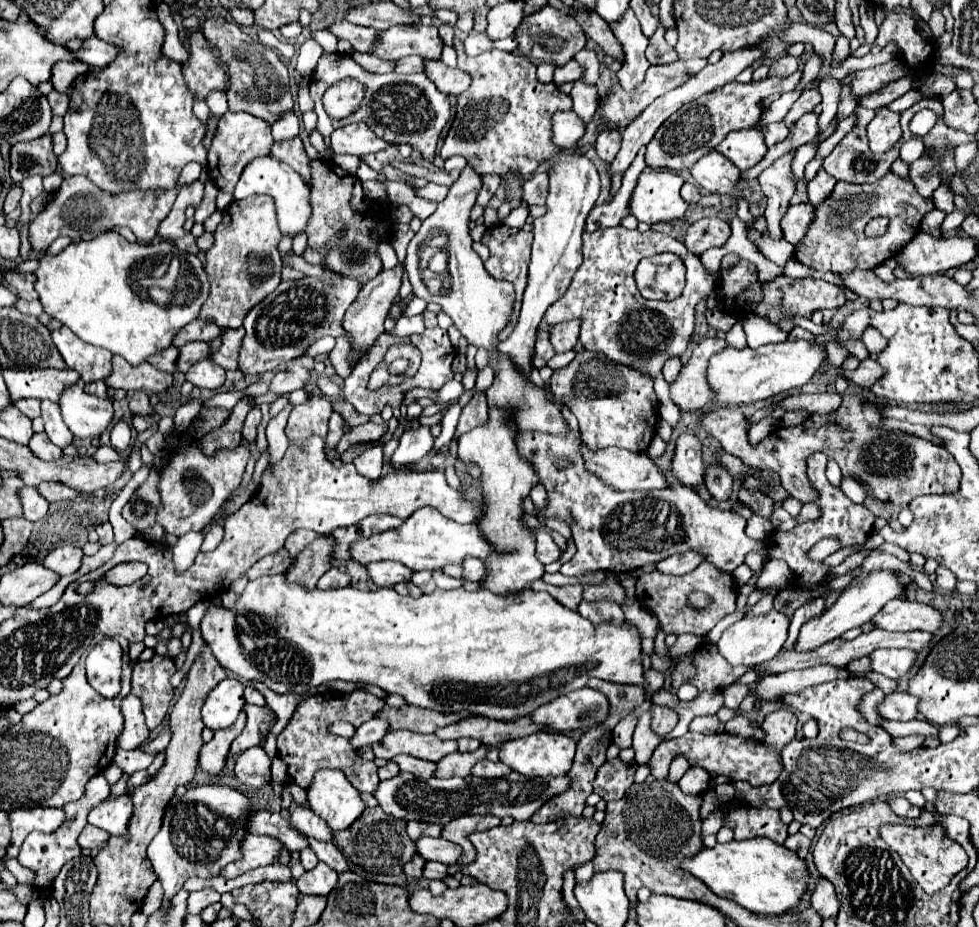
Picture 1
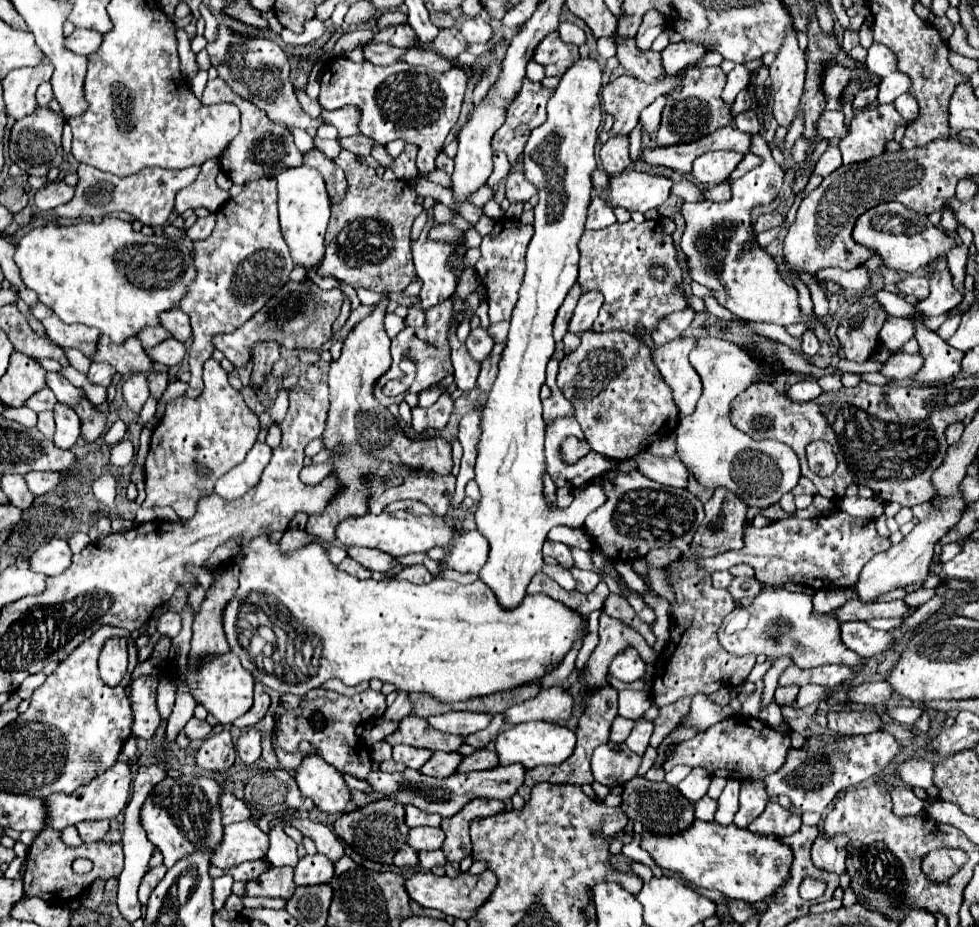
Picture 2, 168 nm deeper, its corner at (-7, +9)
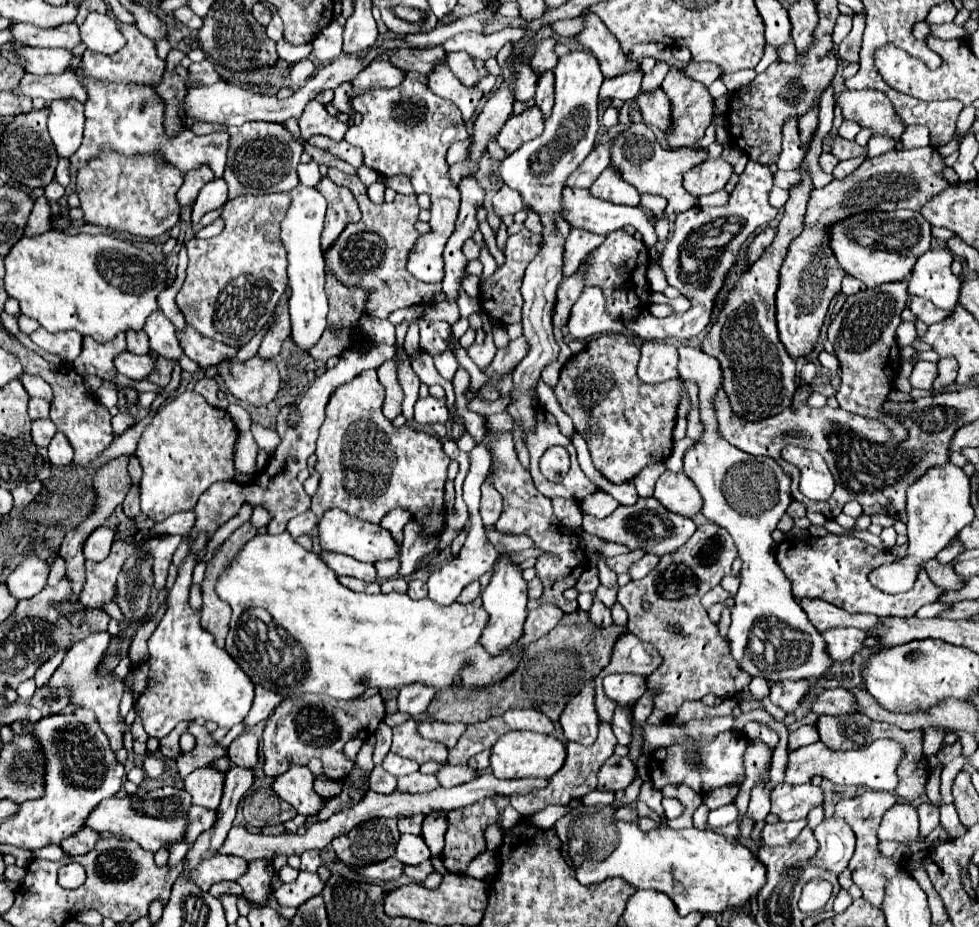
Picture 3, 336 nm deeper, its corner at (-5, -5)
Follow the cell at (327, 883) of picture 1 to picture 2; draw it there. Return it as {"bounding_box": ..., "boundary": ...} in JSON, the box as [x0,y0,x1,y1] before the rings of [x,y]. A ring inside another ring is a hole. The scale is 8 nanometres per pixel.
{"bounding_box":[294,856,334,886],"boundary":[[[304,856],[298,860],[294,868],[294,882],[296,886],[312,886],[312,884],[326,884],[334,876],[334,864],[322,856]]]}

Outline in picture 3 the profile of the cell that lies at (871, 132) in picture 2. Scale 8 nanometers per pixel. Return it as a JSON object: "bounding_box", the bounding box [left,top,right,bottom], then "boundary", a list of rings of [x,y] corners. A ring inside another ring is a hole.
{"bounding_box":[832,156,866,180],"boundary":[[[858,156],[858,158],[850,158],[850,160],[846,160],[846,162],[840,162],[840,164],[834,168],[832,176],[838,178],[838,180],[842,180],[842,178],[846,178],[848,174],[852,174],[864,160],[866,160],[866,156]]]}

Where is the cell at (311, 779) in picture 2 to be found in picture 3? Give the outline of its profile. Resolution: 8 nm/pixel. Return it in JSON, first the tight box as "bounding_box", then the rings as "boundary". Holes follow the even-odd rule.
{"bounding_box":[272,764,326,816],"boundary":[[[292,764],[284,774],[276,776],[272,788],[282,800],[292,804],[298,810],[298,814],[318,816],[326,800],[314,792],[312,782],[314,778],[308,766]]]}

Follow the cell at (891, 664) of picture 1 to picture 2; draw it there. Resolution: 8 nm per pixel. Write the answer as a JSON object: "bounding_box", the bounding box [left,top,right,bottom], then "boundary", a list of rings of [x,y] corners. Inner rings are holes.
{"bounding_box":[840,622,894,658],"boundary":[[[842,622],[840,632],[842,632],[842,642],[864,658],[876,656],[894,646],[894,640],[888,632],[874,630],[866,622]]]}

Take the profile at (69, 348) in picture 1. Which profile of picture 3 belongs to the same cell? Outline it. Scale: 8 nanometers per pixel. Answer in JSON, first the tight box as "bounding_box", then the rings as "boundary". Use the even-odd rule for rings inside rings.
{"bounding_box":[30,328,82,362],"boundary":[[[38,328],[36,332],[30,334],[32,342],[40,348],[44,348],[50,354],[60,356],[66,362],[74,362],[78,354],[82,352],[82,334],[78,332],[58,332],[50,334],[44,328]]]}

